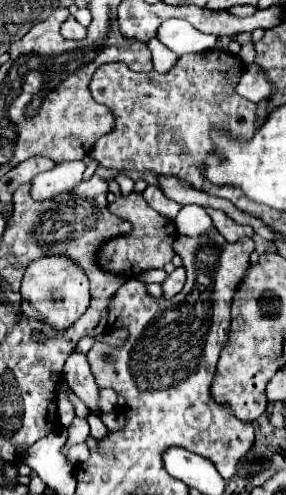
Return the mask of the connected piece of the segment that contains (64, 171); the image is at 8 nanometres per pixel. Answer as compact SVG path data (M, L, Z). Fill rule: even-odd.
M67 161L51 171L45 171L43 175L35 175L35 179L31 181L31 197L35 201L47 201L55 199L55 195L73 191L83 179L83 173L83 161Z

